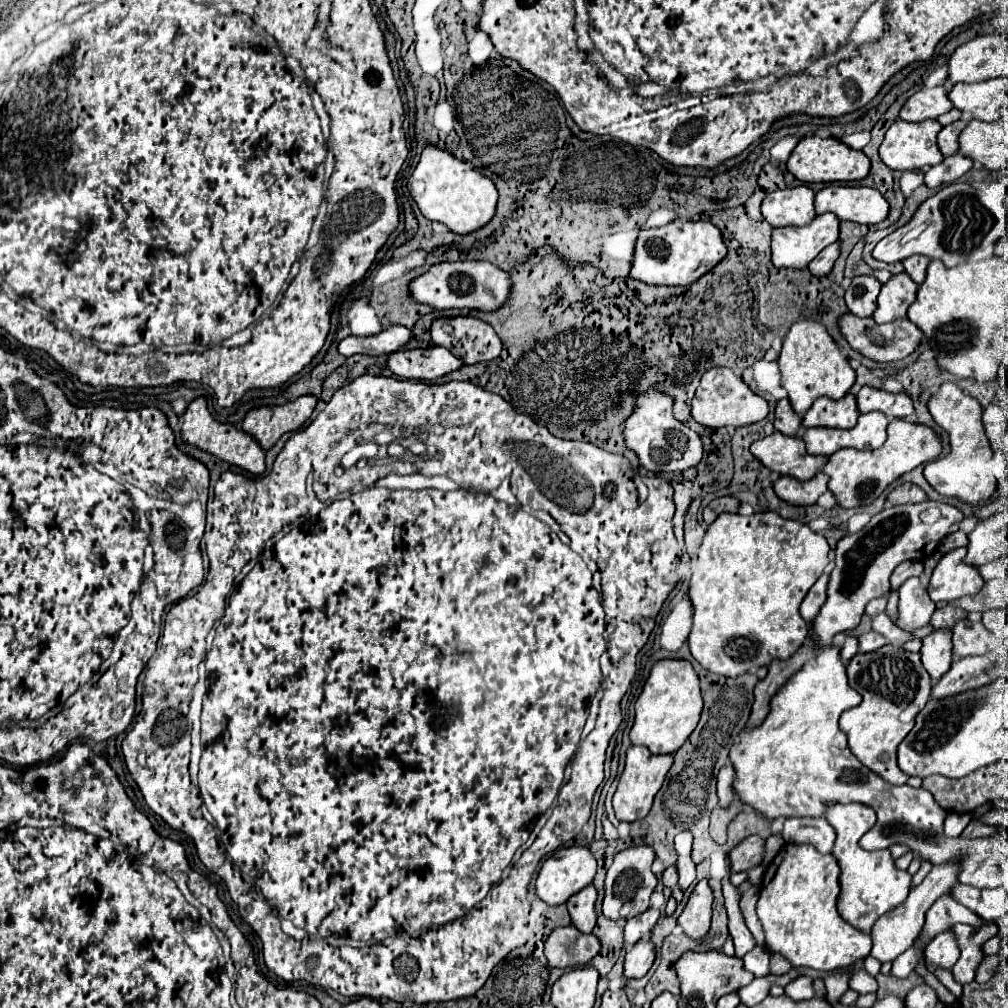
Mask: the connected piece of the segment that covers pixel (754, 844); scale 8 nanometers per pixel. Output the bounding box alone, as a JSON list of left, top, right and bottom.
[730,835,764,873]

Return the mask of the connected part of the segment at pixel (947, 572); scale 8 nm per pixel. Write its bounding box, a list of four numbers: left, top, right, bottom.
[928,547,986,603]

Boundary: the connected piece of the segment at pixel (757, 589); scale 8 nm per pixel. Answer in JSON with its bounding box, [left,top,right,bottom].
[688,511,828,677]

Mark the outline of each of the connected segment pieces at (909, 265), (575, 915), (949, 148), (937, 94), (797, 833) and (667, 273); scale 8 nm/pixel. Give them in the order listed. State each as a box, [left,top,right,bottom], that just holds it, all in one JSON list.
[[902,255,930,285],[566,885,596,933],[938,119,968,157],[900,85,952,121],[782,817,836,853],[630,219,726,285]]

